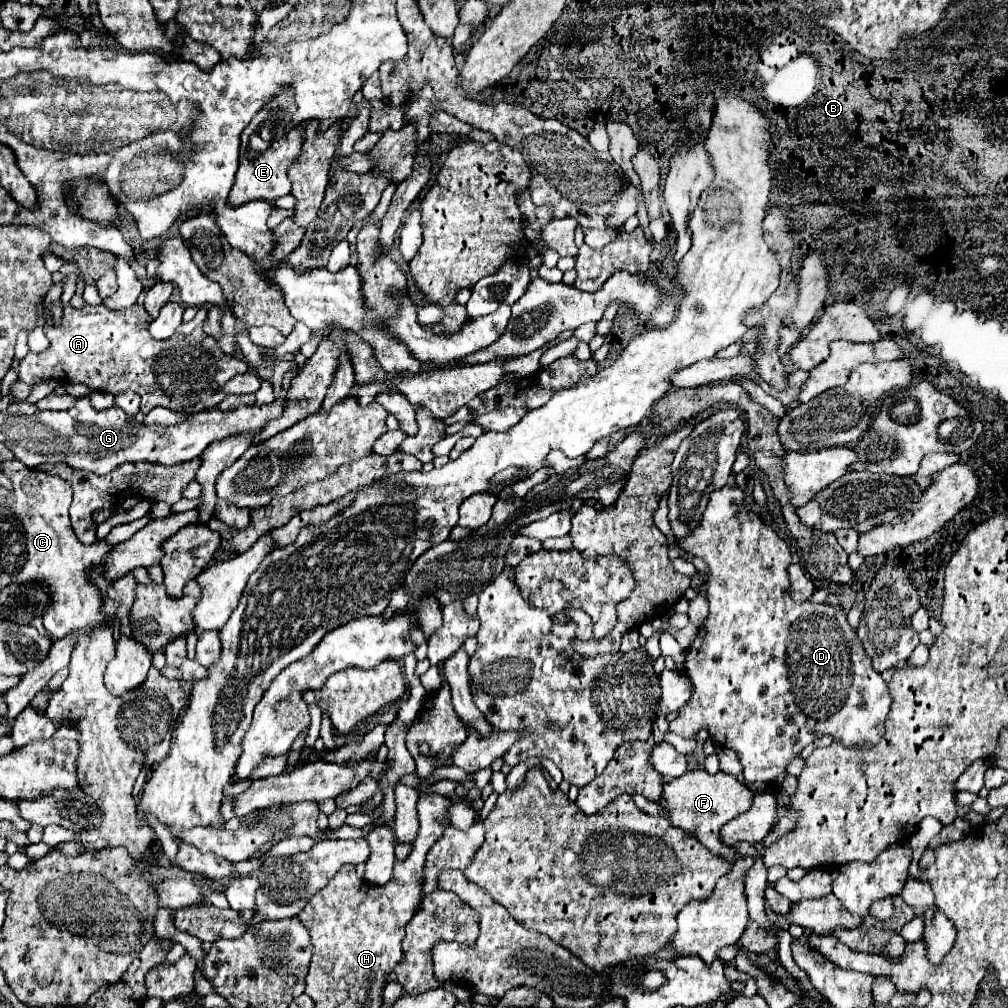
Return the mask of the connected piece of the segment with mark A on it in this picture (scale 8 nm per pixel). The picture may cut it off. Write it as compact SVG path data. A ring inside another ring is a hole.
M66 304L60 326L44 328L50 340L48 350L28 352L20 362L18 380L32 386L42 378L62 378L72 384L84 384L92 392L110 394L132 390L140 394L140 408L146 414L156 406L170 410L192 406L220 390L232 376L248 372L248 364L224 354L216 340L202 332L202 324L188 336L176 334L170 340L158 342L148 334L148 326L140 328L148 320L146 316L140 304L118 310L110 310L104 304L84 304L82 308Z

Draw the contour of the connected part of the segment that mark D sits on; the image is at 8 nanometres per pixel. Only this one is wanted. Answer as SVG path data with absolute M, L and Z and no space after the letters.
M724 486L718 488L716 492L712 492L710 500L704 512L704 518L700 522L700 526L694 530L692 536L682 538L682 540L674 540L674 546L692 552L698 558L704 558L706 566L708 566L708 580L706 580L706 598L710 604L710 612L708 618L702 624L702 633L699 633L690 646L690 652L686 654L686 670L684 674L690 678L692 682L692 698L690 702L680 710L678 718L670 722L670 732L682 736L682 738L692 738L702 726L708 728L710 738L714 742L718 742L720 746L732 748L738 752L738 758L744 766L744 780L748 786L758 786L758 784L770 784L778 778L778 774L782 774L788 766L790 760L794 760L796 756L800 756L800 752L804 750L804 746L812 744L816 738L820 736L832 736L836 742L842 742L842 746L846 748L868 748L870 744L876 744L882 734L884 734L884 720L886 714L890 710L890 694L888 694L888 686L882 680L882 676L872 668L872 660L864 654L864 648L856 636L856 630L848 626L846 622L846 614L840 608L832 608L826 604L796 604L790 598L790 580L788 580L788 572L786 568L790 566L790 548L788 544L776 536L776 532L766 526L756 512L748 512L744 502L742 502L742 490L738 486Z

